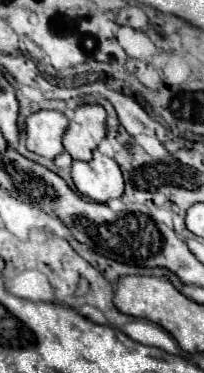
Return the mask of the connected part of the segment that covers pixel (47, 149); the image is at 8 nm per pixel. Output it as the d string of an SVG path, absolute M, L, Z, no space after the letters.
M36 111L26 117L26 149L54 159L64 151L62 147L62 131L66 131L68 117L62 111Z

